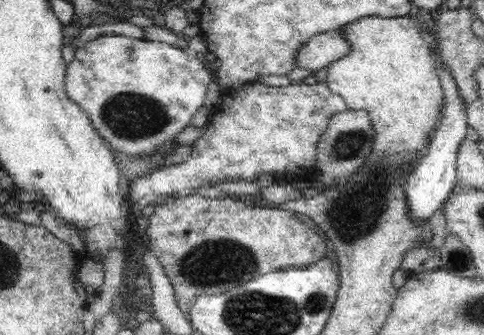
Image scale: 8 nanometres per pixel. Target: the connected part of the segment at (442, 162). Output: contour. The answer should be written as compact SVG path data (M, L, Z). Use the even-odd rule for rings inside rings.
M441 60L436 61L435 65L445 96L444 120L437 133L431 135L433 139L428 143L429 149L419 160L412 178L407 179L404 194L408 203L408 214L418 223L426 223L434 216L434 212L442 207L442 202L449 196L454 182L457 182L458 146L466 136L467 127L467 108L458 93L453 74L450 74L448 67L444 66Z

